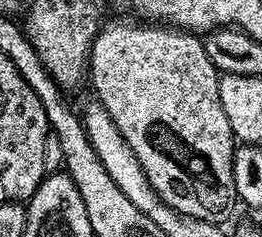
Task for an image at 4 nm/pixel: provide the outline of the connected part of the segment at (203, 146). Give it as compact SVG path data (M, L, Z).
M146 21L134 22L138 23L108 24L109 22L107 22L99 30L90 50L88 83L94 86L94 91L98 94L95 95L97 102L102 104L102 108L106 110L108 117L112 117L112 121L116 121L116 129L120 129L120 134L123 135L124 141L128 141L132 153L136 153L136 161L140 161L140 169L144 169L152 189L156 189L158 196L172 209L176 209L185 215L207 221L221 220L221 215L228 214L230 206L236 203L234 182L232 181L232 161L234 160L236 140L232 133L232 125L228 125L228 117L224 117L224 109L220 105L220 89L218 88L220 73L214 68L212 61L208 61L205 42L197 34L183 31L173 25L151 25Z

